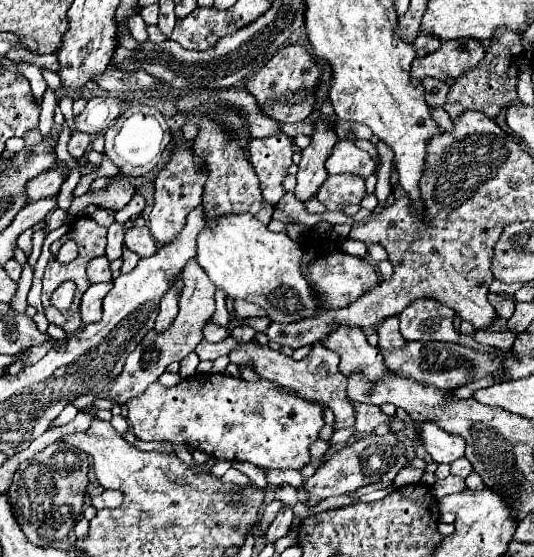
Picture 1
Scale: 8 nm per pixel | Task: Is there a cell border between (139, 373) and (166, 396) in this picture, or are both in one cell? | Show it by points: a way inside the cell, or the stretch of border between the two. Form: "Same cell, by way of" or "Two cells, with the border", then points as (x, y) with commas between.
Two cells, with the border (126, 405), (128, 402), (130, 402), (131, 399), (138, 398), (139, 395), (142, 395), (147, 390), (147, 387), (151, 386), (151, 383), (158, 382)

